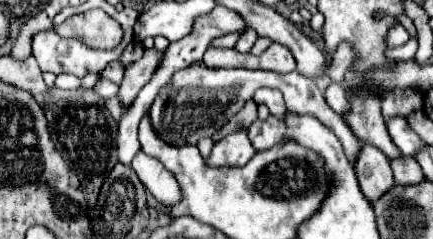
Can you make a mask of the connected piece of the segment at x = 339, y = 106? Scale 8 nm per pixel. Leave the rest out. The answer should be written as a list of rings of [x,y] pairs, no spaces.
[[[329,84],[327,90],[325,90],[325,100],[327,104],[337,112],[337,114],[343,114],[347,110],[347,96],[343,92],[343,88],[339,88],[339,84]]]

